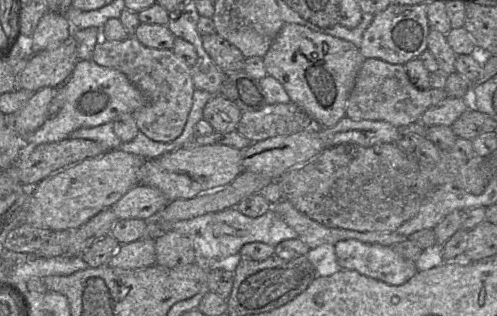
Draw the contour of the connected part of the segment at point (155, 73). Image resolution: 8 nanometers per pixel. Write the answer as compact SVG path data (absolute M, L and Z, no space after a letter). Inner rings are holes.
M134 36L123 41L102 40L93 51L94 62L123 73L145 97L145 104L133 112L140 132L156 142L170 143L183 132L193 104L192 67L172 50L149 48Z

